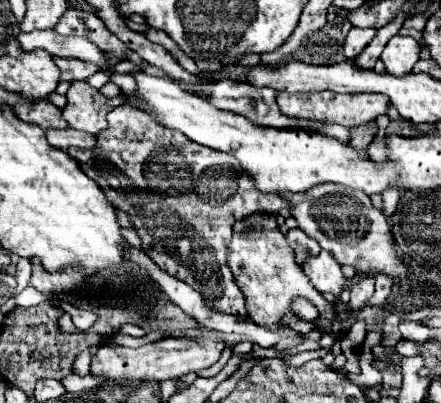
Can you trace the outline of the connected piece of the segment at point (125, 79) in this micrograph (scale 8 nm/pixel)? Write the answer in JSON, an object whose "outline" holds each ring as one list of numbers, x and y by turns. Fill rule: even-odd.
{"outline":[[112,74,110,80,114,84,118,84,122,88,122,92,126,92,126,94,134,92,134,88,136,88,136,82,134,82,134,78,130,74]]}

